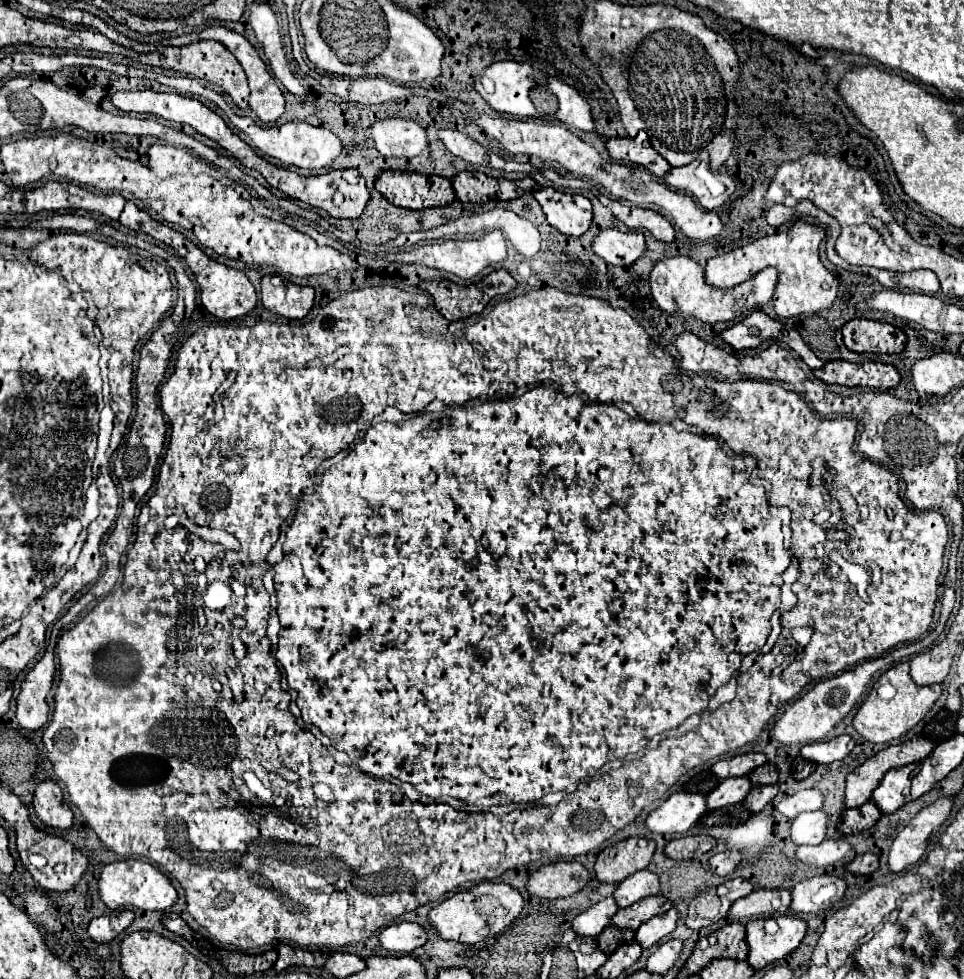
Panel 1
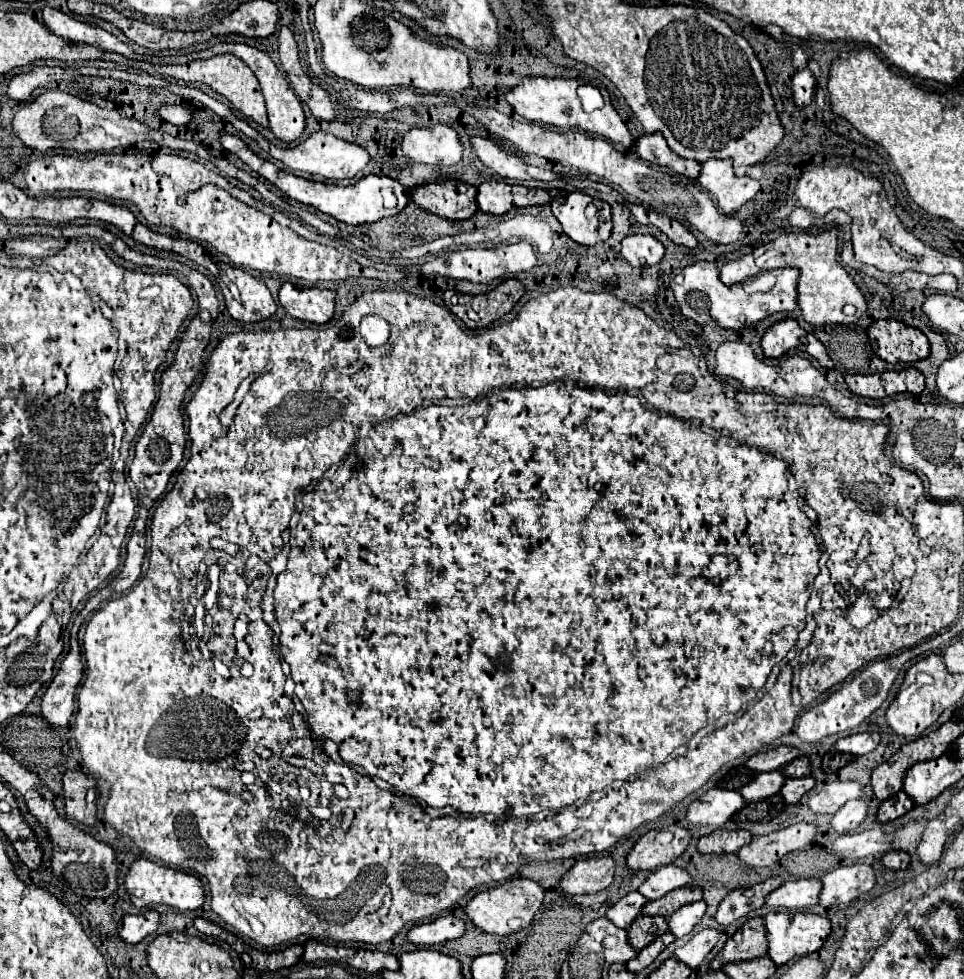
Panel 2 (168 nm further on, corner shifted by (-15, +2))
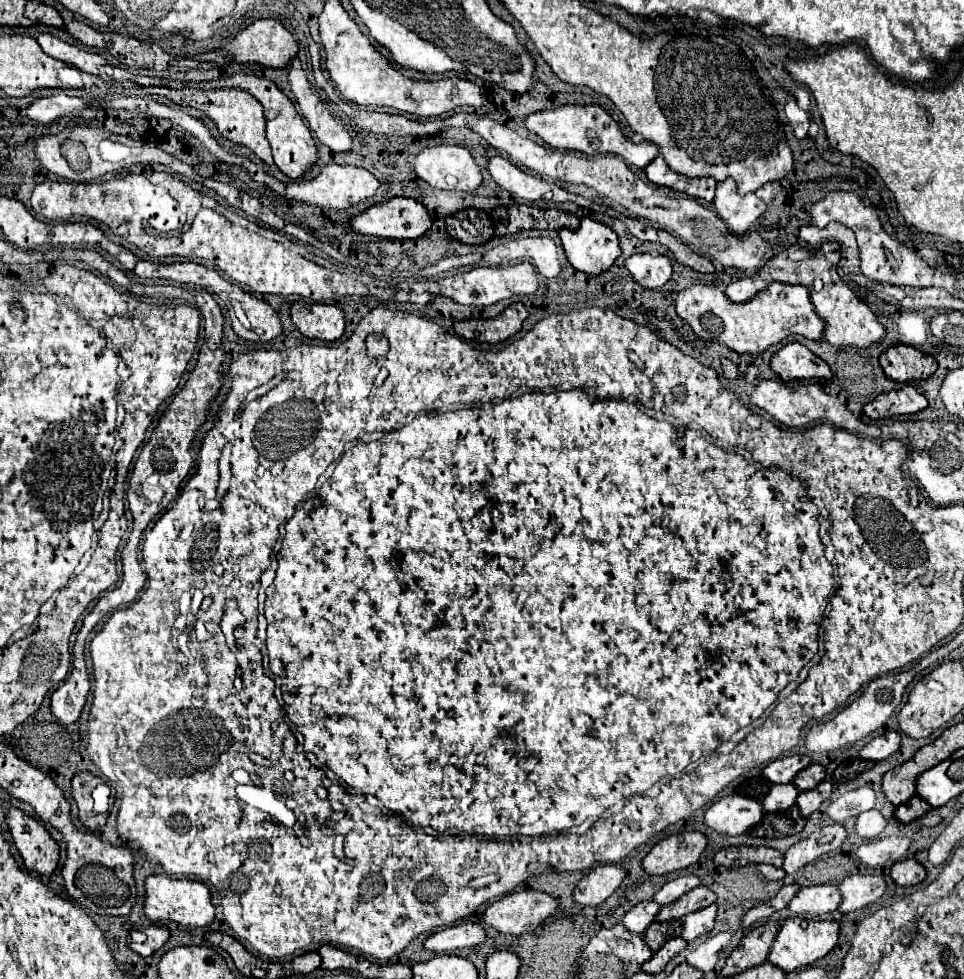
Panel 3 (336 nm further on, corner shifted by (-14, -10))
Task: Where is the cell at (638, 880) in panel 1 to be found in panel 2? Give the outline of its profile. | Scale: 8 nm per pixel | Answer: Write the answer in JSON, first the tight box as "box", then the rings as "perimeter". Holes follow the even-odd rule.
{"box":[639,864,691,900],"perimeter":[[[673,864],[659,868],[655,872],[651,872],[647,876],[647,880],[639,886],[639,892],[647,898],[647,900],[657,900],[661,896],[665,896],[667,892],[687,886],[691,882],[691,876],[687,874],[687,870],[681,870]]]}

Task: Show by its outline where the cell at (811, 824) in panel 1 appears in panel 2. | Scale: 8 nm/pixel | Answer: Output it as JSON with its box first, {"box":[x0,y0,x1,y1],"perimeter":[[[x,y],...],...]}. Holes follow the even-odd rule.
{"box":[831,800,867,832],"perimeter":[[[851,800],[843,808],[839,808],[831,818],[831,830],[835,832],[853,832],[865,818],[867,802],[865,800]]]}

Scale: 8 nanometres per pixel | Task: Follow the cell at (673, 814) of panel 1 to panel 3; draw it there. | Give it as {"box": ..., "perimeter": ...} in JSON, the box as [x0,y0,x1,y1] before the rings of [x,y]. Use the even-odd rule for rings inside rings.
{"box":[706,794,766,836],"perimeter":[[[732,794],[714,802],[708,808],[706,824],[710,830],[716,830],[728,836],[738,836],[750,830],[752,826],[756,826],[764,814],[766,812],[758,800]]]}

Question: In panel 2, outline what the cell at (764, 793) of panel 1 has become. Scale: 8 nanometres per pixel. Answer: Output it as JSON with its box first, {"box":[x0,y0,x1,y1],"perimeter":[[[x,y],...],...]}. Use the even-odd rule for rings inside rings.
{"box":[781,776,815,804],"perimeter":[[[811,776],[805,778],[795,778],[795,780],[785,780],[783,788],[781,788],[781,796],[787,804],[795,804],[801,800],[801,796],[811,790],[815,786],[815,780]]]}

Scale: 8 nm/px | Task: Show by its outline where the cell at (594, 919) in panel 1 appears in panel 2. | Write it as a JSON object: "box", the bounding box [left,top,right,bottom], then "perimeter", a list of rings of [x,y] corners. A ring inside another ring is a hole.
{"box":[607,892,647,928],"perimeter":[[[629,892],[627,896],[623,896],[619,902],[615,902],[607,910],[607,918],[617,928],[627,928],[639,916],[639,912],[641,912],[641,908],[643,908],[645,902],[647,902],[647,898],[643,898],[639,892]]]}

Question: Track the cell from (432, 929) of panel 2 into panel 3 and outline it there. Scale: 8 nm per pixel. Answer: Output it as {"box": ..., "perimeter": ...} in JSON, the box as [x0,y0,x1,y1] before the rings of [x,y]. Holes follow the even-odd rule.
{"box":[424,924,486,952],"perimeter":[[[458,924],[444,928],[436,934],[432,934],[426,942],[424,948],[432,952],[454,952],[458,948],[472,948],[478,946],[480,942],[486,940],[486,932],[481,924]]]}

